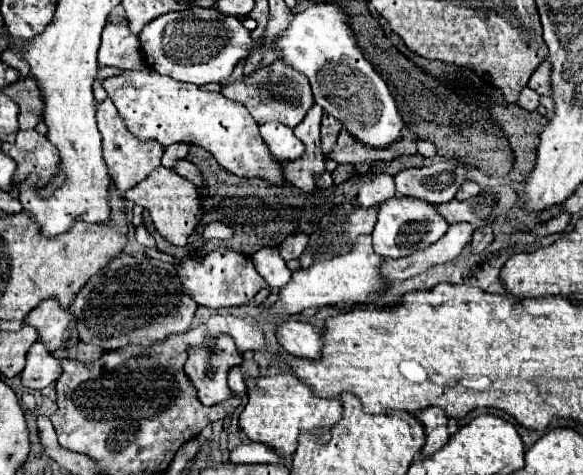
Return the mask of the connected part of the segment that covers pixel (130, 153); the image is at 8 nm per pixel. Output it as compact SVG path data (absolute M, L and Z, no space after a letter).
M106 98L104 102L98 104L98 128L102 132L102 144L104 144L104 160L110 172L110 178L116 186L116 190L120 194L124 194L128 188L136 186L142 178L146 178L154 168L160 166L160 158L164 154L164 146L160 146L158 142L140 142L130 130L128 126L124 126L124 118L120 118L114 102L110 98Z

